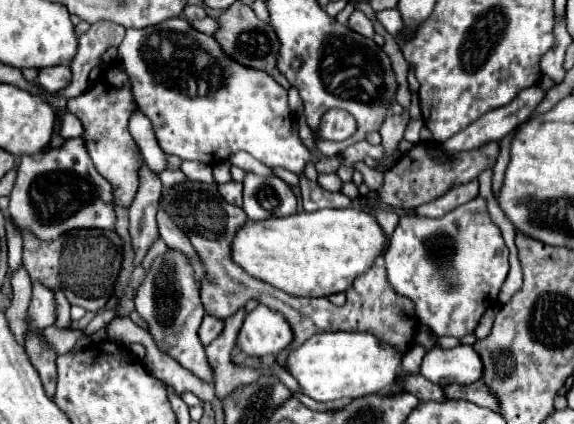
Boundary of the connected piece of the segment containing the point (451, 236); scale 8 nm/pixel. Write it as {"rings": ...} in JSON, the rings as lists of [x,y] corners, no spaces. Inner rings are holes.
{"rings":[[[480,196],[444,218],[420,218],[416,214],[402,216],[391,236],[390,246],[384,252],[384,260],[388,280],[394,290],[416,304],[416,316],[424,326],[432,328],[436,336],[462,338],[472,334],[480,316],[486,312],[490,302],[496,300],[508,274],[508,248],[502,240],[500,228],[490,220],[486,200]]]}

